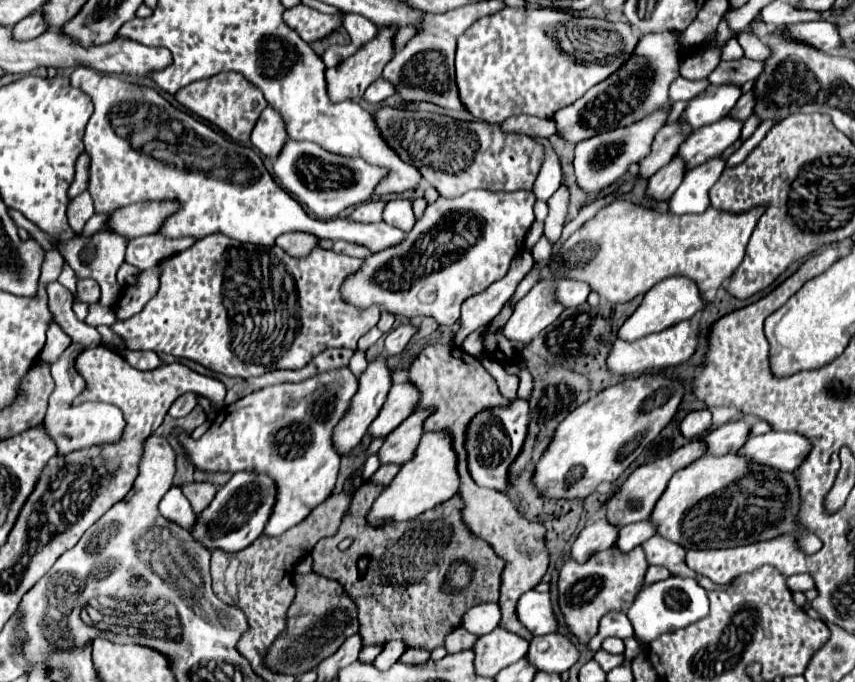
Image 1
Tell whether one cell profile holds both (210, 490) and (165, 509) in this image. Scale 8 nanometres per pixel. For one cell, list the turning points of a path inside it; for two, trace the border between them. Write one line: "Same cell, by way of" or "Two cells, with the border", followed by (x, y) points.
Two cells, with the border (180, 486), (197, 516)

